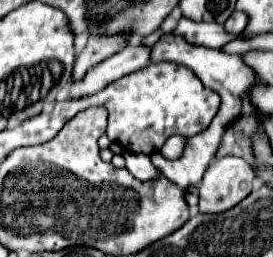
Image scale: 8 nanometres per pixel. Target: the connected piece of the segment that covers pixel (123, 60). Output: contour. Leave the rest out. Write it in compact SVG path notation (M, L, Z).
M127 44L121 52L109 56L101 64L93 66L81 80L73 82L71 90L69 90L69 98L79 100L79 98L85 98L85 96L97 94L107 84L111 84L111 82L147 66L149 58L151 58L151 48L149 46Z

